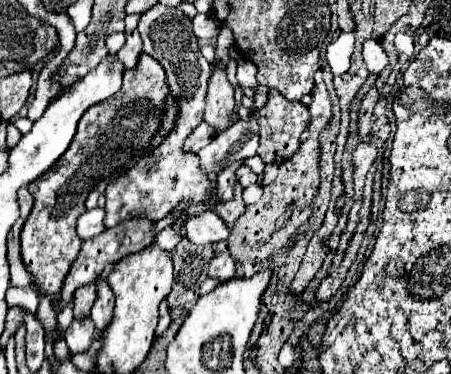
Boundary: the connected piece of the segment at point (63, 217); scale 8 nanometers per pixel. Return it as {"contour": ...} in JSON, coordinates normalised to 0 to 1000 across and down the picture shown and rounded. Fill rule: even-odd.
{"contour":[[[322,139],[308,144],[304,176],[277,187],[268,241],[246,257],[246,267],[228,267],[228,278],[197,289],[175,332],[184,342],[171,342],[157,396],[149,396],[104,471],[91,471],[64,497],[78,545],[47,615],[51,701],[73,733],[82,770],[104,781],[118,802],[131,797],[140,743],[180,663],[180,636],[166,620],[166,599],[188,567],[193,519],[206,508],[202,492],[220,492],[224,481],[251,471],[251,460],[295,428],[304,406],[335,390],[335,374],[357,348],[361,326],[361,289],[353,283],[366,283],[375,251],[361,176]],[[202,342],[211,348],[206,358],[197,353]]]}

